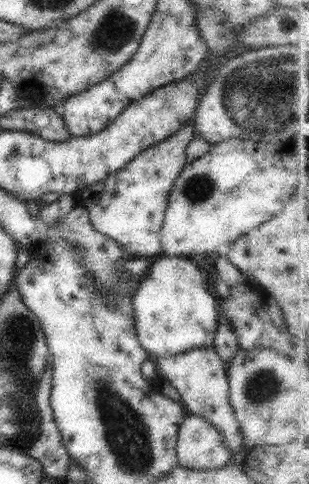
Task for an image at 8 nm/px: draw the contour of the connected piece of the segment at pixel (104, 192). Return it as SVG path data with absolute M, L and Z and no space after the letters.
M186 122L160 143L138 152L122 169L101 182L75 193L76 202L89 213L94 229L113 239L133 257L154 255L161 249L160 230L174 180L187 162L186 146L194 139L194 125Z

